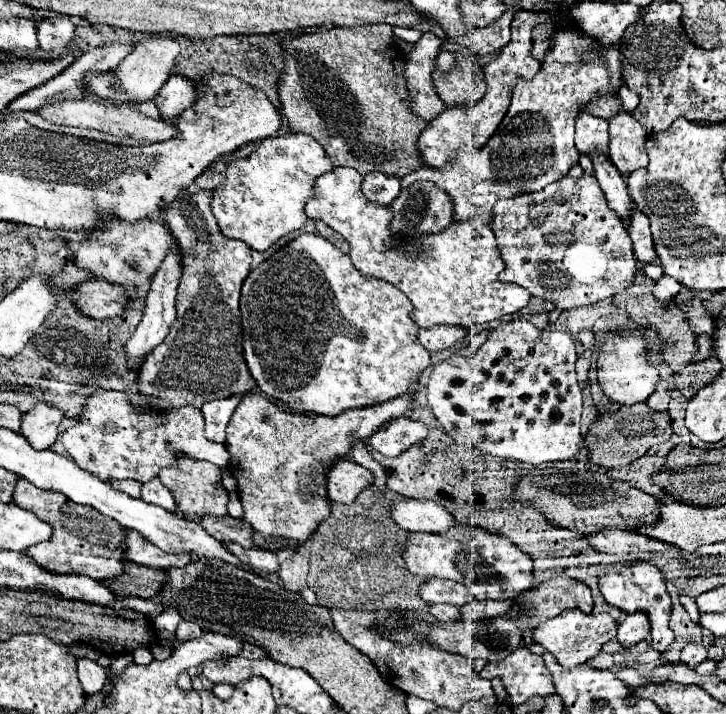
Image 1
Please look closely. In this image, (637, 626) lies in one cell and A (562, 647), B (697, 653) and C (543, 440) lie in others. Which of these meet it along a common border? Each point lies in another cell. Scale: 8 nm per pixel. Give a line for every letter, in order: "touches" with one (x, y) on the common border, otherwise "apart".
A: touches (617, 629)
B: apart
C: apart

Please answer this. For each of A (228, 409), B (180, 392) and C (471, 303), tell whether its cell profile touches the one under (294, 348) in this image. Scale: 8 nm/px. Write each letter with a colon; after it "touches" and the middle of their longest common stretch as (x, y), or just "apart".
A: apart
B: touches (242, 331)
C: touches (387, 283)

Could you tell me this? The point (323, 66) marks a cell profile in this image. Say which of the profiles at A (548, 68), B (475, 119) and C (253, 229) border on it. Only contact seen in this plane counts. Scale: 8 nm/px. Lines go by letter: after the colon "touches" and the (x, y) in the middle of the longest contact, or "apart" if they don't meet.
A: touches (413, 171)
B: touches (416, 147)
C: touches (317, 143)

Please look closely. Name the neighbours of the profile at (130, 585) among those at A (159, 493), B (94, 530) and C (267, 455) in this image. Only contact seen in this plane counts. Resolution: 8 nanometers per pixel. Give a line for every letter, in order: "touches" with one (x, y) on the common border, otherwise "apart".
A: apart
B: touches (118, 575)
C: apart

